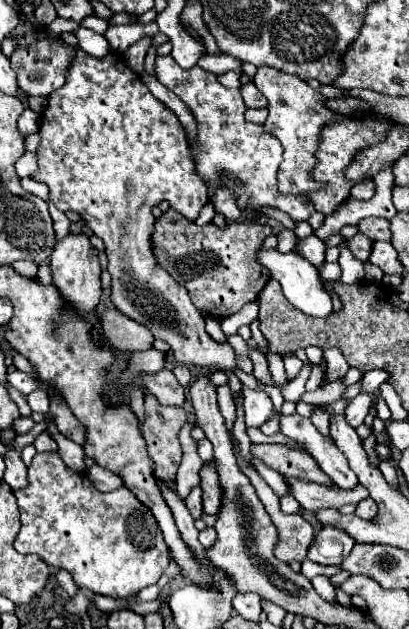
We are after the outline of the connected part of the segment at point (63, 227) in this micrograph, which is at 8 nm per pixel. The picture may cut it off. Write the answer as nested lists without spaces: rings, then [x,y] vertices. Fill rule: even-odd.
[[[49,200],[47,204],[49,204],[49,214],[51,214],[51,218],[53,218],[53,226],[55,226],[57,238],[67,236],[67,234],[69,234],[69,226],[71,226],[69,218],[67,218],[67,216],[65,216],[61,210],[57,210],[57,208],[55,208],[55,204],[53,204],[51,200]]]

